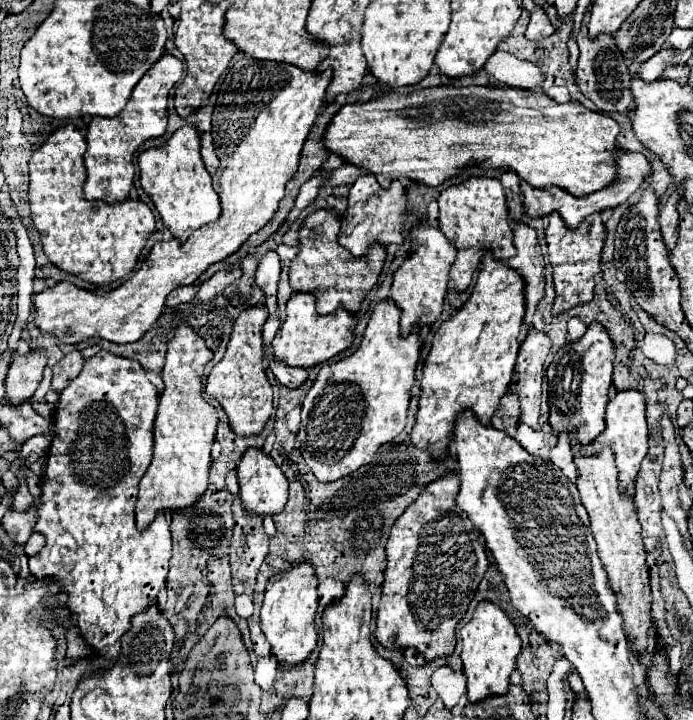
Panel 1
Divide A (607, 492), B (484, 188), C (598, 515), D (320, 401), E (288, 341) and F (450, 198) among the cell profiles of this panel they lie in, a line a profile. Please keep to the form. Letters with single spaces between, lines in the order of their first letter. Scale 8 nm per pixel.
A C
B F
D
E

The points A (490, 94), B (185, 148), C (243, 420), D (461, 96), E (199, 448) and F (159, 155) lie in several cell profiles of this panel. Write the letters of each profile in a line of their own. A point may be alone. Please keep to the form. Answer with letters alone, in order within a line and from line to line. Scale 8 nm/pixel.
A D
B F
C
E

